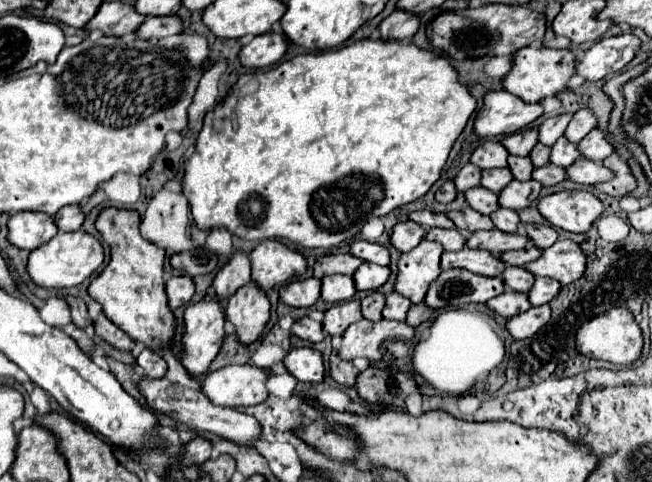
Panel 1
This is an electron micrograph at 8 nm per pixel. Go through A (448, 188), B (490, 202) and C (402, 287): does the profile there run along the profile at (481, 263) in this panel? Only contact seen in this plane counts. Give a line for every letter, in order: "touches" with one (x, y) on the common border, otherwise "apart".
A: apart
B: apart
C: touches (440, 261)

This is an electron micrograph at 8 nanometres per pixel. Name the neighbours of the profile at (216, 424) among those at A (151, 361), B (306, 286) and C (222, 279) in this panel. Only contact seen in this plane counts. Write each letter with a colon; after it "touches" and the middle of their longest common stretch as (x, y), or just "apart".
A: touches (154, 378)
B: apart
C: apart

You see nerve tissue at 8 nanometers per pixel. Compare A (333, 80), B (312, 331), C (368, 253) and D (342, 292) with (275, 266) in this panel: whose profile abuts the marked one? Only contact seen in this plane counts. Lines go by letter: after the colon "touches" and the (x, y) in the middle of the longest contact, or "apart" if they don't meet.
A: touches (280, 241)
B: apart
C: apart
D: apart

